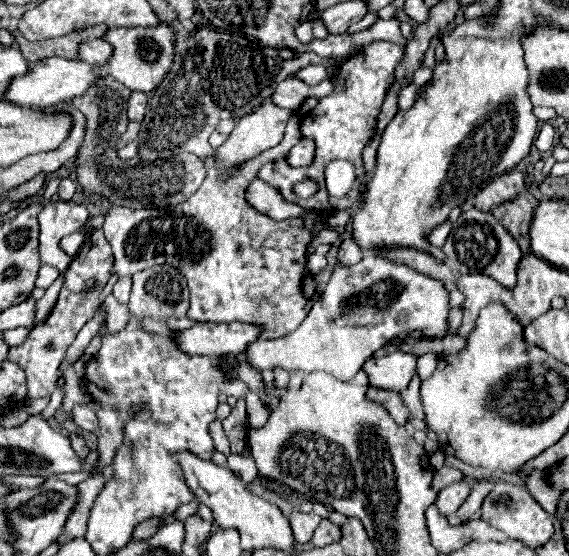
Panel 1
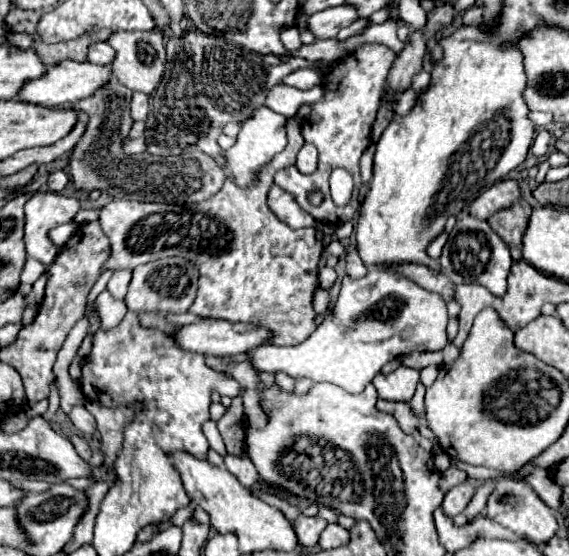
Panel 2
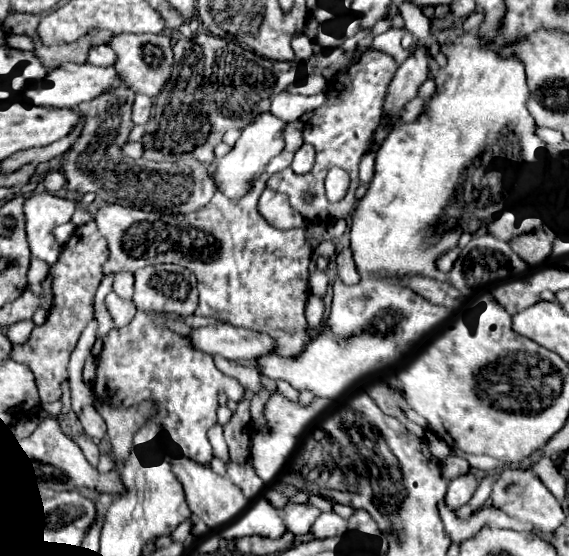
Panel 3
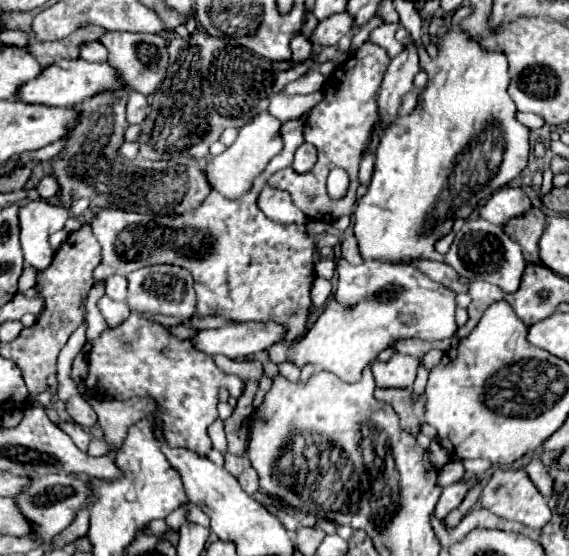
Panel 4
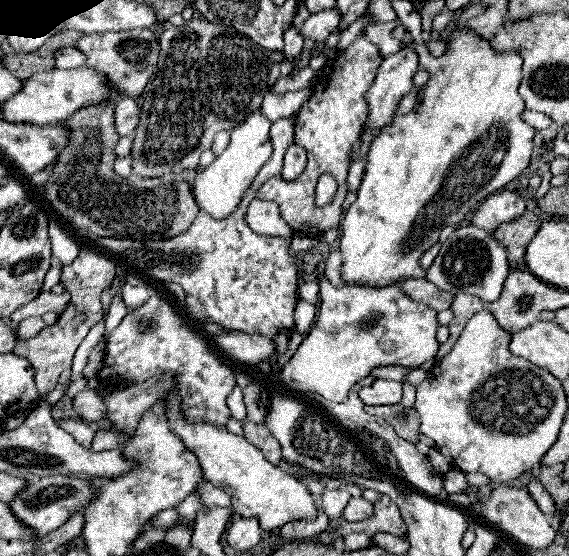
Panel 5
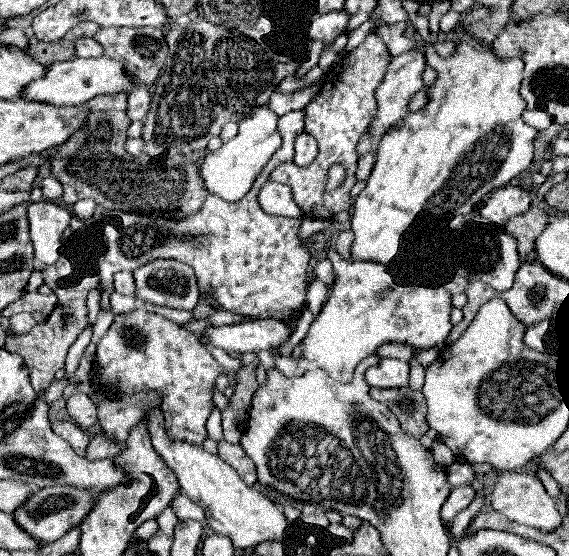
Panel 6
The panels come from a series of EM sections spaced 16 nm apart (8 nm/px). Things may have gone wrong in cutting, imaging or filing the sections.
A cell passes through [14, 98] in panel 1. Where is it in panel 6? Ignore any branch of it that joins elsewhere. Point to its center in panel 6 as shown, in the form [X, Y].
[71, 83]

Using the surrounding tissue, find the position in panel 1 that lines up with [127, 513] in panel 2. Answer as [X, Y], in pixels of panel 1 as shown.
[124, 508]

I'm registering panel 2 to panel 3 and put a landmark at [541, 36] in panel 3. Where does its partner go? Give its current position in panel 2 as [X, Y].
[541, 30]

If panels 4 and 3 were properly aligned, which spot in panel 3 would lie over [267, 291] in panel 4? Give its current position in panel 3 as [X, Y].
[264, 300]

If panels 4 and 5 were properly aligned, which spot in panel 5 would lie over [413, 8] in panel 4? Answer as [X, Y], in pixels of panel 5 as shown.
[413, 6]

